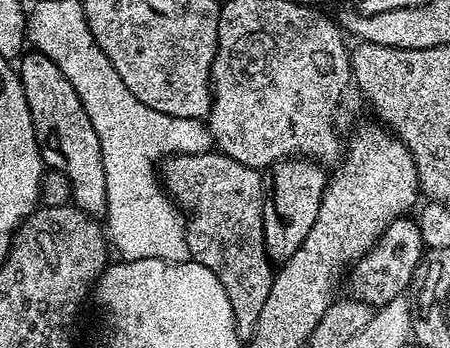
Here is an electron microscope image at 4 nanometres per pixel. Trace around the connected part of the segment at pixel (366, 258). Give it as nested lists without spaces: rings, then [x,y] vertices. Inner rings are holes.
[[[403,215],[378,236],[378,242],[360,260],[355,261],[348,273],[349,296],[363,305],[387,305],[392,299],[403,296],[410,280],[419,272],[424,261],[424,246],[417,220]],[[410,219],[410,221],[409,221]],[[423,253],[423,257],[422,257]]]

